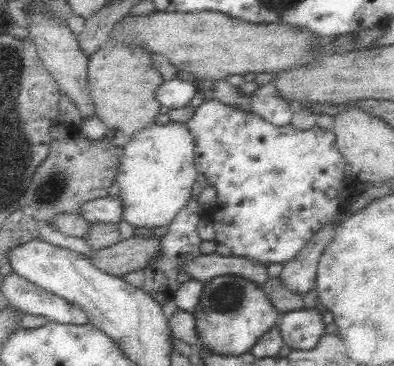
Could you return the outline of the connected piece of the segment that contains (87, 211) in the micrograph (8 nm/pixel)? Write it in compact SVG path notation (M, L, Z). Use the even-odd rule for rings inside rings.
M106 195L83 203L79 214L91 224L118 224L123 220L123 203L119 196Z

